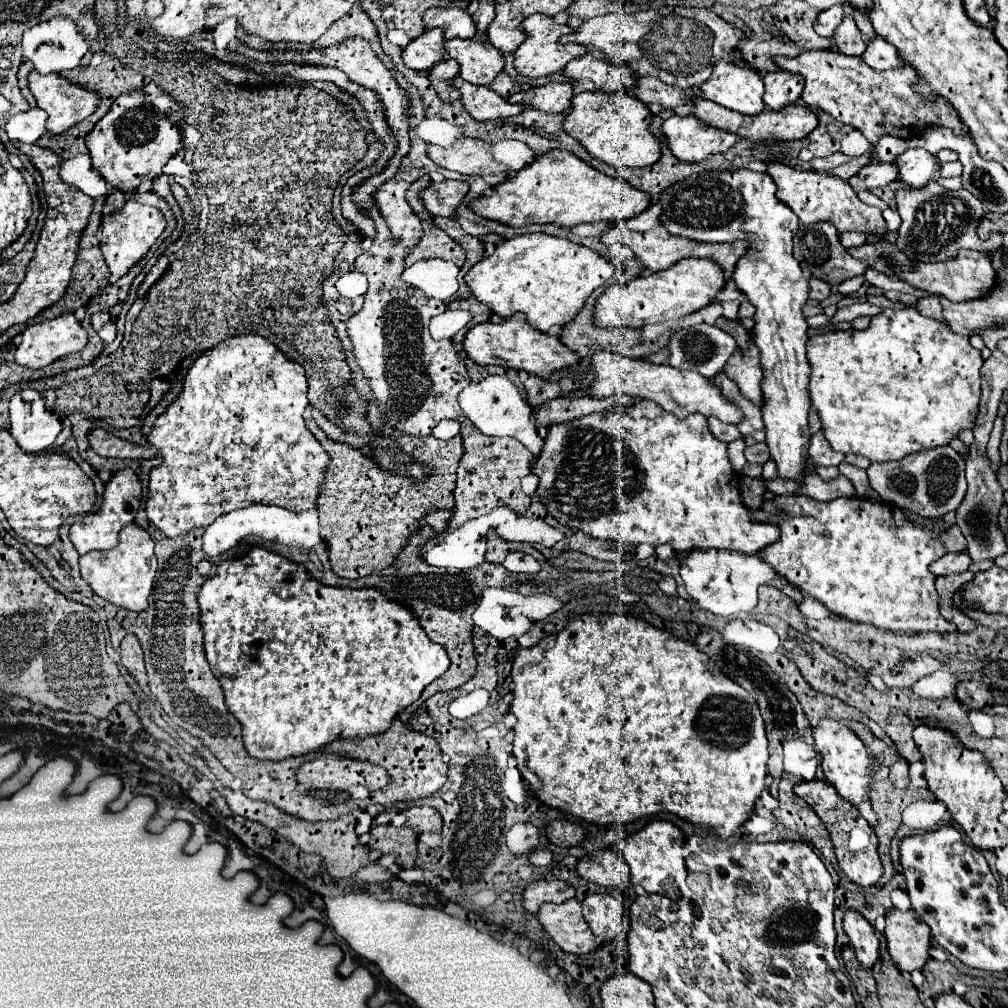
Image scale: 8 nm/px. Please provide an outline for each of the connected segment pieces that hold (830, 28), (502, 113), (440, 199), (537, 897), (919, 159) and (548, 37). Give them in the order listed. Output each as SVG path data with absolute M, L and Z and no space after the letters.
M833 5L833 7L829 7L829 9L825 9L825 11L819 13L819 17L817 17L817 21L815 21L813 27L817 29L817 33L821 37L831 39L833 33L835 33L835 29L837 29L837 25L843 21L843 15L845 15L843 7L841 5Z
M459 75L451 81L451 85L461 93L461 103L475 121L505 119L505 117L511 117L523 111L521 105L507 103L503 97L499 97L489 87L479 87L469 81L463 81Z
M441 181L441 183L429 183L423 191L419 191L419 199L423 201L425 209L431 215L441 217L453 217L457 205L461 203L463 195L467 193L469 185L465 181Z
M533 881L523 891L523 907L527 913L537 913L539 905L545 901L563 903L575 897L575 889L565 881Z
M907 149L893 163L899 169L899 179L913 189L939 179L939 163L925 149Z
M531 15L521 23L521 29L527 35L527 39L515 49L515 53L513 53L515 63L513 65L515 65L517 73L523 75L523 77L543 77L543 75L557 73L569 63L569 59L581 57L589 51L589 49L585 49L585 45L575 45L575 43L561 45L559 37L567 35L567 33L573 33L573 29L563 25L563 23L557 23L549 15Z

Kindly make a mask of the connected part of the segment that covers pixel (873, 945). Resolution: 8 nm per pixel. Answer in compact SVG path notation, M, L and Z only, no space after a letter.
M847 911L843 917L843 929L851 939L857 961L863 969L871 969L879 957L879 939L875 929L865 921L865 917L857 911Z

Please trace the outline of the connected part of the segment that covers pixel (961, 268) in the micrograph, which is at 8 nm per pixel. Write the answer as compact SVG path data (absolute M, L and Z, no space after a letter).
M959 251L953 259L943 263L917 263L911 271L903 273L901 279L917 289L943 295L951 301L969 301L971 297L983 297L989 291L989 287L993 287L995 273L993 273L991 257L987 253Z

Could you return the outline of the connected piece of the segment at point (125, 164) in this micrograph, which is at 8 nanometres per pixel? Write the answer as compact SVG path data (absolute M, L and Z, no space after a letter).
M133 91L113 101L107 115L85 137L93 169L113 187L123 193L135 191L143 179L161 175L163 165L183 147L183 137L171 119L153 105L143 103L141 93Z

